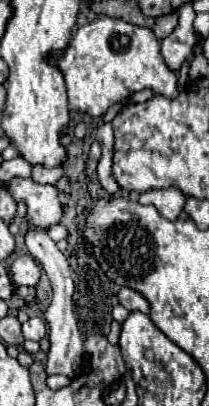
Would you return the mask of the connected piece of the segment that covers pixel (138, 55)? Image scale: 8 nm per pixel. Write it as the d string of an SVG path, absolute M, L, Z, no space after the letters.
M99 17L75 31L69 47L51 59L67 83L69 109L101 117L113 103L127 99L135 91L151 89L167 99L177 99L179 77L165 65L161 43L149 27L131 25L123 19Z

